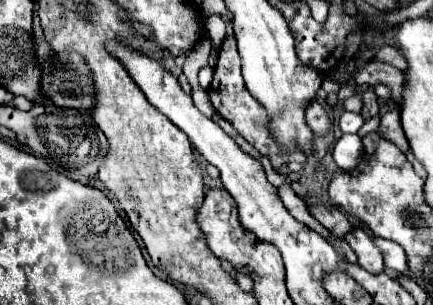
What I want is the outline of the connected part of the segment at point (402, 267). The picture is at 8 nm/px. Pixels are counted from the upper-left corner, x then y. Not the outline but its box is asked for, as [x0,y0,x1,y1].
[374,239,410,275]

